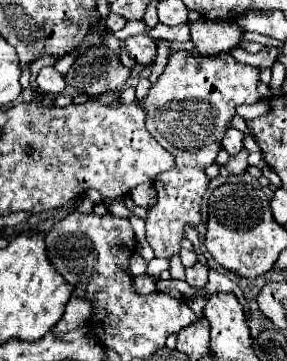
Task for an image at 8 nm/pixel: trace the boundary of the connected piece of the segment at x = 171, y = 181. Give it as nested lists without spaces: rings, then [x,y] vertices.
[[[176,52],[170,56],[162,76],[152,84],[150,94],[144,102],[146,110],[146,130],[156,138],[156,142],[166,148],[174,156],[174,168],[168,172],[158,174],[153,186],[156,188],[156,204],[148,208],[146,218],[146,240],[154,250],[156,258],[170,258],[182,250],[184,228],[200,224],[200,206],[202,196],[208,188],[206,168],[214,164],[218,152],[222,150],[224,132],[230,128],[230,120],[236,114],[236,106],[240,104],[254,104],[262,96],[258,92],[260,82],[260,68],[236,62],[232,56],[218,56],[218,60],[198,60],[198,56],[186,56],[186,52]]]

